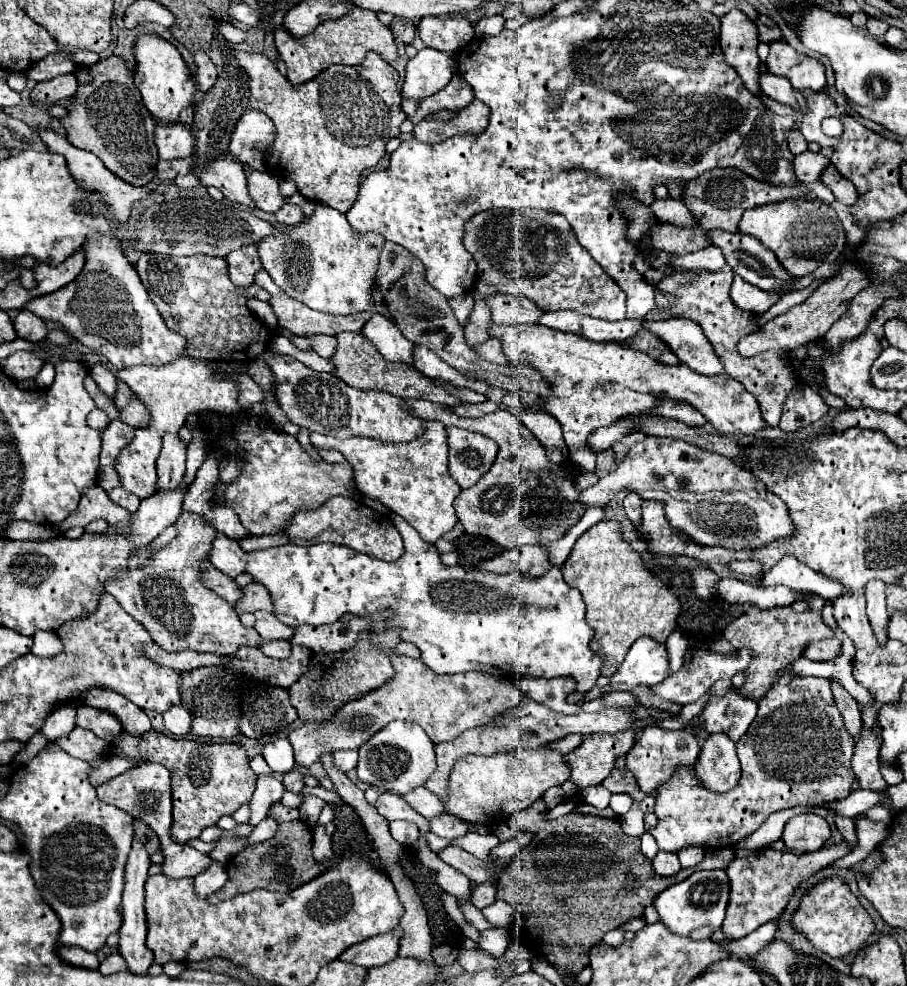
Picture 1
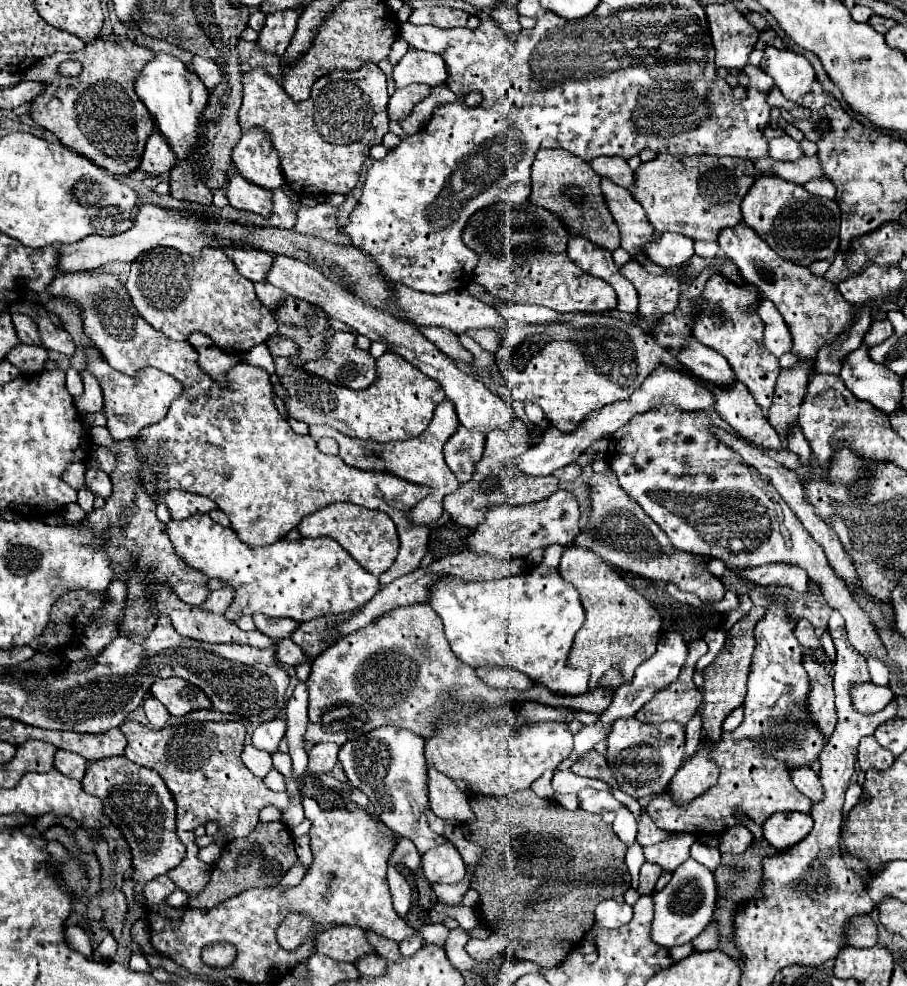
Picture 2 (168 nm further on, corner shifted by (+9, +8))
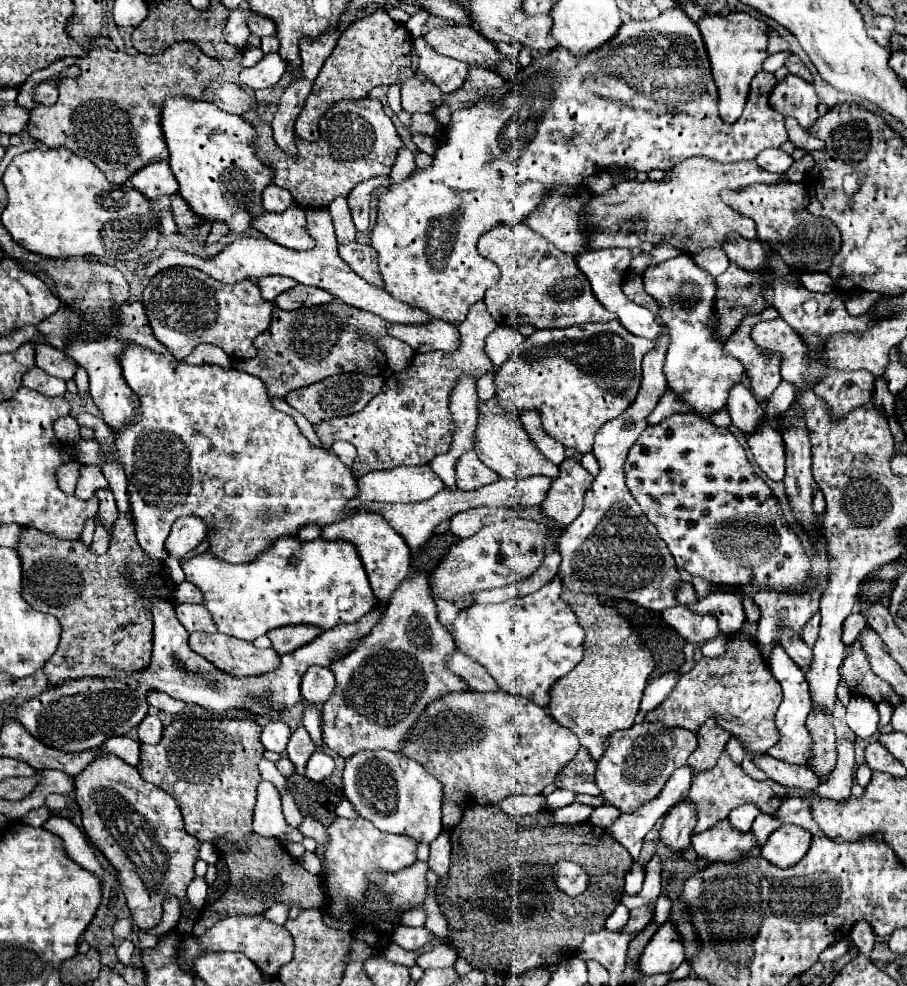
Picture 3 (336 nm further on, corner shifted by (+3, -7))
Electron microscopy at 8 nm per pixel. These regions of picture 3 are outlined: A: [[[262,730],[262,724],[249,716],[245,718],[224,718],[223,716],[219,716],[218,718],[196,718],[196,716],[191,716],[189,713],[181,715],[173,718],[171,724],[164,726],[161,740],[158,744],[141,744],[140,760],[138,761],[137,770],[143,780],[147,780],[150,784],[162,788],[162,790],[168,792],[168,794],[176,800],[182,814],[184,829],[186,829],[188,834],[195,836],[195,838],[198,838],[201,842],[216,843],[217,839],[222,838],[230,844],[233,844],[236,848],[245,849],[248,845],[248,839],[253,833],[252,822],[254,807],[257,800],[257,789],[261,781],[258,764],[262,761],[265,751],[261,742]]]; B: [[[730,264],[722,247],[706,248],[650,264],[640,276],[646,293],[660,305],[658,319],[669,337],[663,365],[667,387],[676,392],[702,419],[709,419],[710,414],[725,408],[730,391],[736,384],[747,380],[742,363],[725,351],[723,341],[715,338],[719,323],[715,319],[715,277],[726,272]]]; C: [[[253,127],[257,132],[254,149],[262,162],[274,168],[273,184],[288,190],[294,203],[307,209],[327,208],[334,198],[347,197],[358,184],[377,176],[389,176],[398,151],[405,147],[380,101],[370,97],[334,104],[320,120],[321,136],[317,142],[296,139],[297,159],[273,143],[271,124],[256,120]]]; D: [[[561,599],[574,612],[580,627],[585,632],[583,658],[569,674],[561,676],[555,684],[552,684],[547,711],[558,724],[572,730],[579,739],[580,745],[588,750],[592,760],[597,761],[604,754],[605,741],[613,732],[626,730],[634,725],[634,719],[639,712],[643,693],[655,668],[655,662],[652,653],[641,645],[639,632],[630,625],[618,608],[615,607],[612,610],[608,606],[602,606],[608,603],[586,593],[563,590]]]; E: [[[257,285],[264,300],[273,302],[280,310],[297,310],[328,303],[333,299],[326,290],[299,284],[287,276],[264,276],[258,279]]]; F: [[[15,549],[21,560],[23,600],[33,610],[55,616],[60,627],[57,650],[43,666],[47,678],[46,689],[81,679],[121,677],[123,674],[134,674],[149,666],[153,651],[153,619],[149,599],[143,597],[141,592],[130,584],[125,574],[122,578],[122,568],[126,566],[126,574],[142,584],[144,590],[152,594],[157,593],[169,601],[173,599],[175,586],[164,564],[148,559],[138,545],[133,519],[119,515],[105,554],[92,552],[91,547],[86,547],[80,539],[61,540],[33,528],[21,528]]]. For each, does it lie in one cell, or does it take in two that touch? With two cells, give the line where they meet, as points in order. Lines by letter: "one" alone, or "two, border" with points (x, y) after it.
A: one
B: two, border (690, 253), (690, 257), (714, 277)
C: one
D: one
E: two, border (298, 284), (285, 289), (272, 301)
F: one

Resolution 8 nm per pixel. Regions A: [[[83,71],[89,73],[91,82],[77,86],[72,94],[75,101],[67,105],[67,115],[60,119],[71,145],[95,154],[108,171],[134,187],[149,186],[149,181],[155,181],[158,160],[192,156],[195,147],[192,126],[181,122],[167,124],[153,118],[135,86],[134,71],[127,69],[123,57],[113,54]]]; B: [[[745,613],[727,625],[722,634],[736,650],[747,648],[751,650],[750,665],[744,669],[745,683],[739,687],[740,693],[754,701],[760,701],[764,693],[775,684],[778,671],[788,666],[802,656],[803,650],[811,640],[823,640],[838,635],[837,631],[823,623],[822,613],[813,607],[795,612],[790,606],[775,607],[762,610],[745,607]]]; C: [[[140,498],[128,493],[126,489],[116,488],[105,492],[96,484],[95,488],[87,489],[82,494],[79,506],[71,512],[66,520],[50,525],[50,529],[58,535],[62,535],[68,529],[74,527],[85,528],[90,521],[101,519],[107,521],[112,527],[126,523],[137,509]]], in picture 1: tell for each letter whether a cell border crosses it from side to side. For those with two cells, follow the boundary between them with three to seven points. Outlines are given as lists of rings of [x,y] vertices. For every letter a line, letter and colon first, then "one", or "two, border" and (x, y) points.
A: two, border (158, 122), (153, 129), (153, 142), (158, 159)
B: one
C: two, border (107, 492), (106, 494), (116, 504), (122, 506), (131, 514)

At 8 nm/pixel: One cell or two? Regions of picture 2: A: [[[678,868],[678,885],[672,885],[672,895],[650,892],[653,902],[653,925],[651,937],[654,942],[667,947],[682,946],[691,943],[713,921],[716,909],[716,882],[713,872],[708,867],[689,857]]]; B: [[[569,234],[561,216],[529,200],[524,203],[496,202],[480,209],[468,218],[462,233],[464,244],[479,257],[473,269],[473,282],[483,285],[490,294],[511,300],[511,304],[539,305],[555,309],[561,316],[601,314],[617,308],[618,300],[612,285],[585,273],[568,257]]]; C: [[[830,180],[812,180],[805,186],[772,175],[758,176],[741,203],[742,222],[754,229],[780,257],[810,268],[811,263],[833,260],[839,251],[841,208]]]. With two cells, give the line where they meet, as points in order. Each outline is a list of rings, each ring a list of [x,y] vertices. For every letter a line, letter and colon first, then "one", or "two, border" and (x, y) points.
A: one
B: one
C: two, border (805, 186), (812, 194), (834, 200)

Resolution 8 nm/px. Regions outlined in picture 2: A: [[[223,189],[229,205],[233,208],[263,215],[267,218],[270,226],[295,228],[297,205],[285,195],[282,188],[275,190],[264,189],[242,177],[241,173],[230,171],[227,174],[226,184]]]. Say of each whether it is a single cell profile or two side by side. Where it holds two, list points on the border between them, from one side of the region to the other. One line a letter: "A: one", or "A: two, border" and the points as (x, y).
A: two, border (272, 190), (271, 211), (268, 217)

